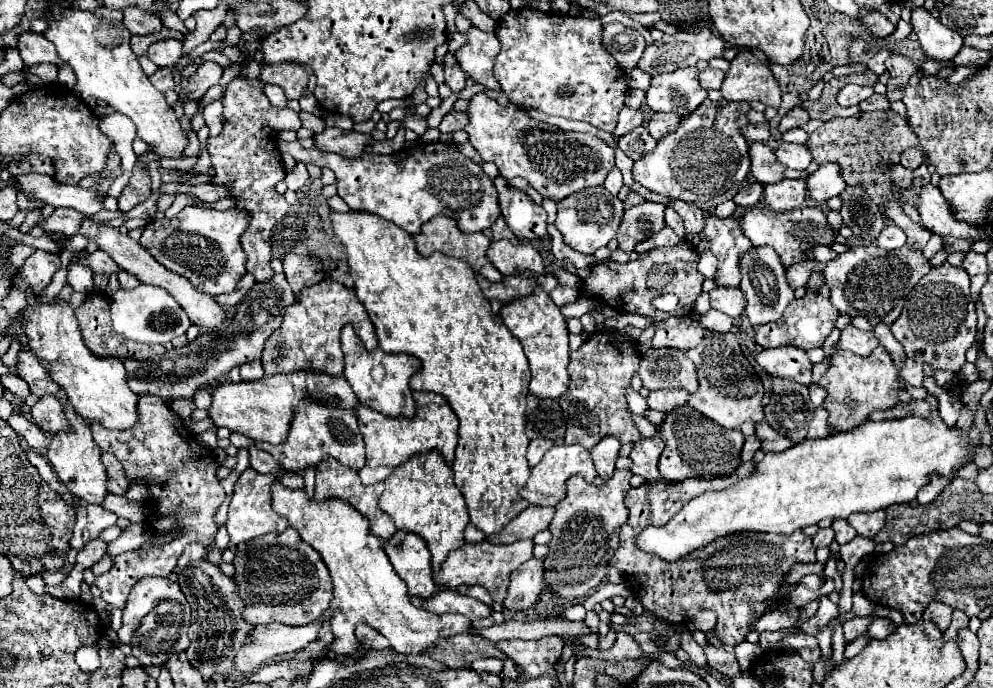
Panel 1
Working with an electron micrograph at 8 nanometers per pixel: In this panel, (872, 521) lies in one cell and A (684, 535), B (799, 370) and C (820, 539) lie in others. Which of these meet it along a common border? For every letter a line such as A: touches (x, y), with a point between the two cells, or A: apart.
A: touches (865, 513)
B: apart
C: apart

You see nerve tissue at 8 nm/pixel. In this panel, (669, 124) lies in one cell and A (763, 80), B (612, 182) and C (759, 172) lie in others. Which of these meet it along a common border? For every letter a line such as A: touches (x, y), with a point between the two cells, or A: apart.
A: apart
B: apart
C: apart

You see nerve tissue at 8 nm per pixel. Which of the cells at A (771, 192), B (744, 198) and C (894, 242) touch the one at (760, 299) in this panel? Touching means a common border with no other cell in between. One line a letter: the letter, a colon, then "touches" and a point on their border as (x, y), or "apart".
A: apart
B: apart
C: apart

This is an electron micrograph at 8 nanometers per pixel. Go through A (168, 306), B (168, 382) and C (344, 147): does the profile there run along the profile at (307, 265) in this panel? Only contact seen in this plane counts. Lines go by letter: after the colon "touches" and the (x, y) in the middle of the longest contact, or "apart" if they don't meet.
A: apart
B: touches (288, 284)
C: apart

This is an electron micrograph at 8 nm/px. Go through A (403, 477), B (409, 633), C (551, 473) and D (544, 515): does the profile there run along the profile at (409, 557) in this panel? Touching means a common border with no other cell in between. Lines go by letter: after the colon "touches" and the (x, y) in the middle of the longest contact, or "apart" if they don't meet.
A: touches (425, 542)
B: touches (395, 569)
C: apart
D: apart

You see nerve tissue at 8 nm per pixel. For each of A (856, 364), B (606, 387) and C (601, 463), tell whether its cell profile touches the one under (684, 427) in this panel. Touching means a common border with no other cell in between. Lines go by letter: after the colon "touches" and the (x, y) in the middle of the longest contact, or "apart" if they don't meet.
A: apart
B: apart
C: apart

